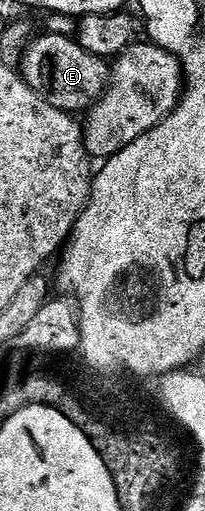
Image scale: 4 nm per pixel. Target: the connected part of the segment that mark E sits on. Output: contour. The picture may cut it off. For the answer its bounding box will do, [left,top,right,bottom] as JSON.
[20,33,110,113]

